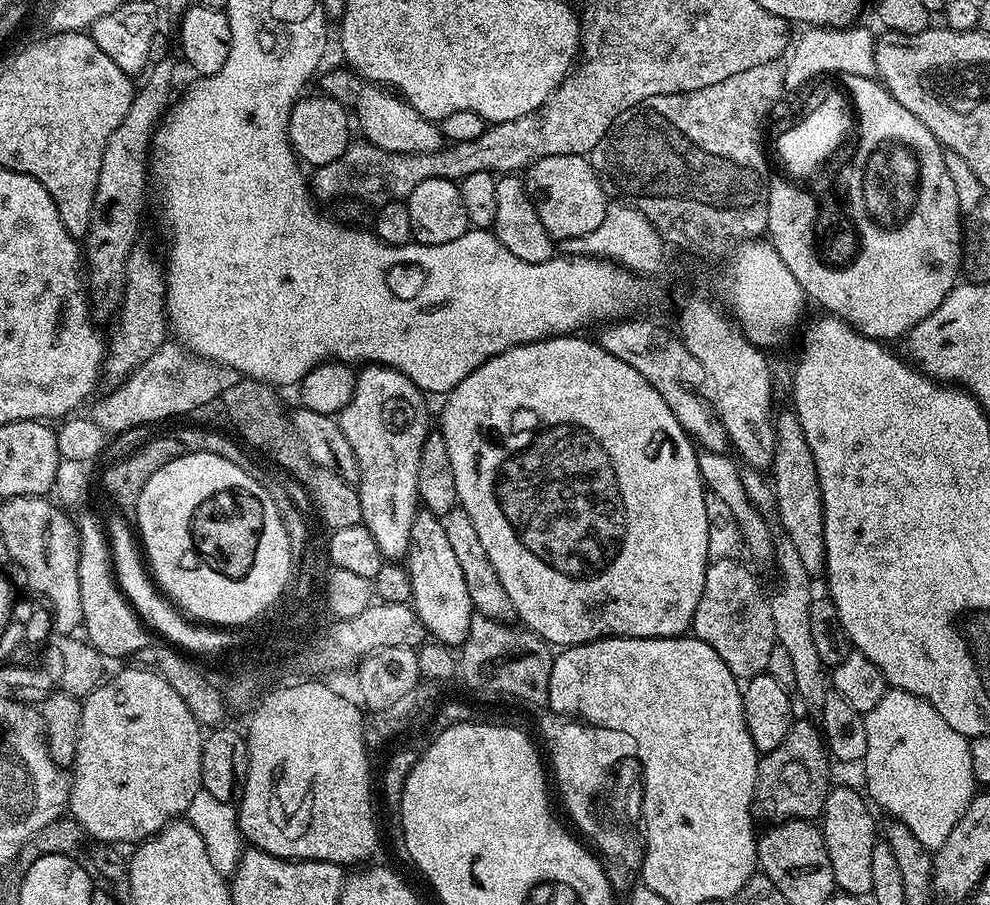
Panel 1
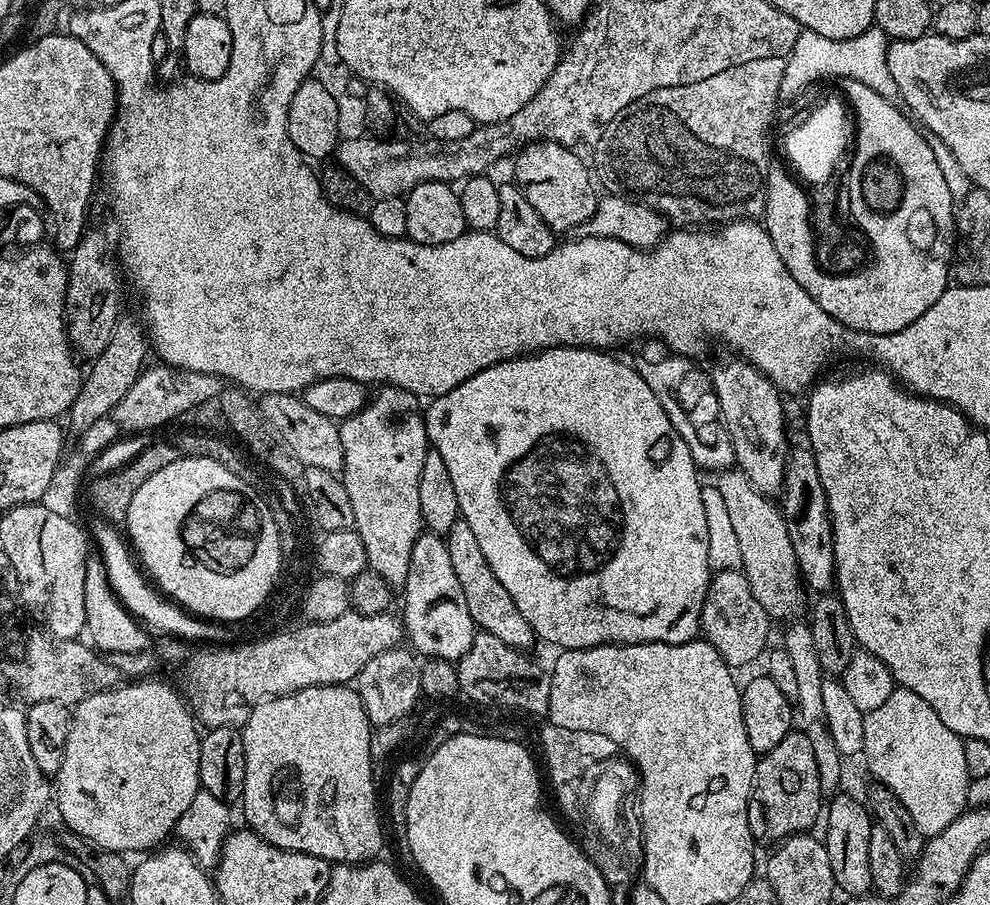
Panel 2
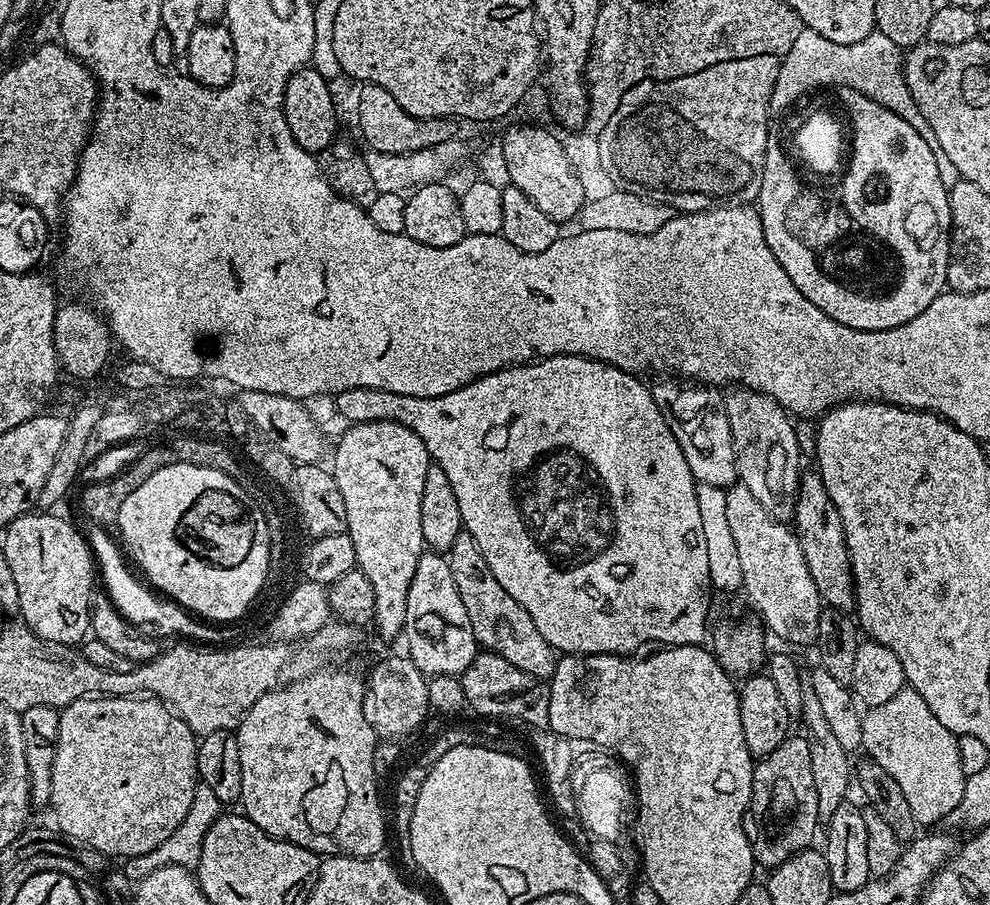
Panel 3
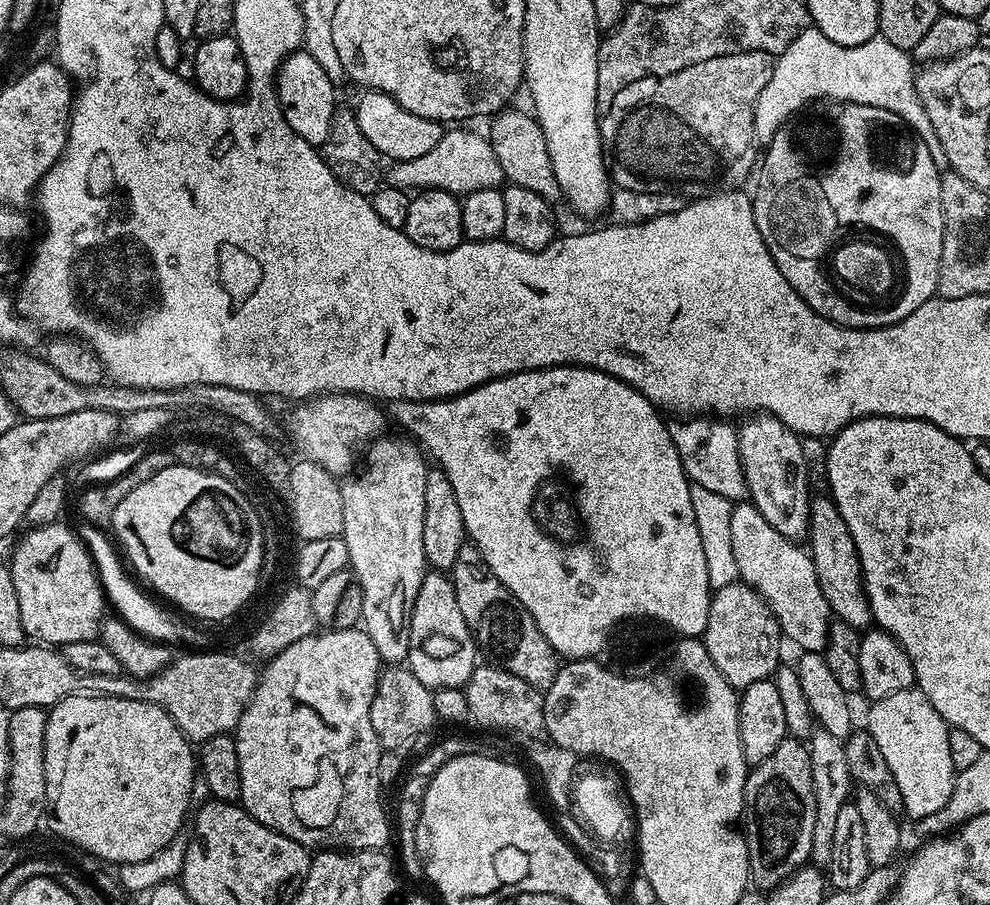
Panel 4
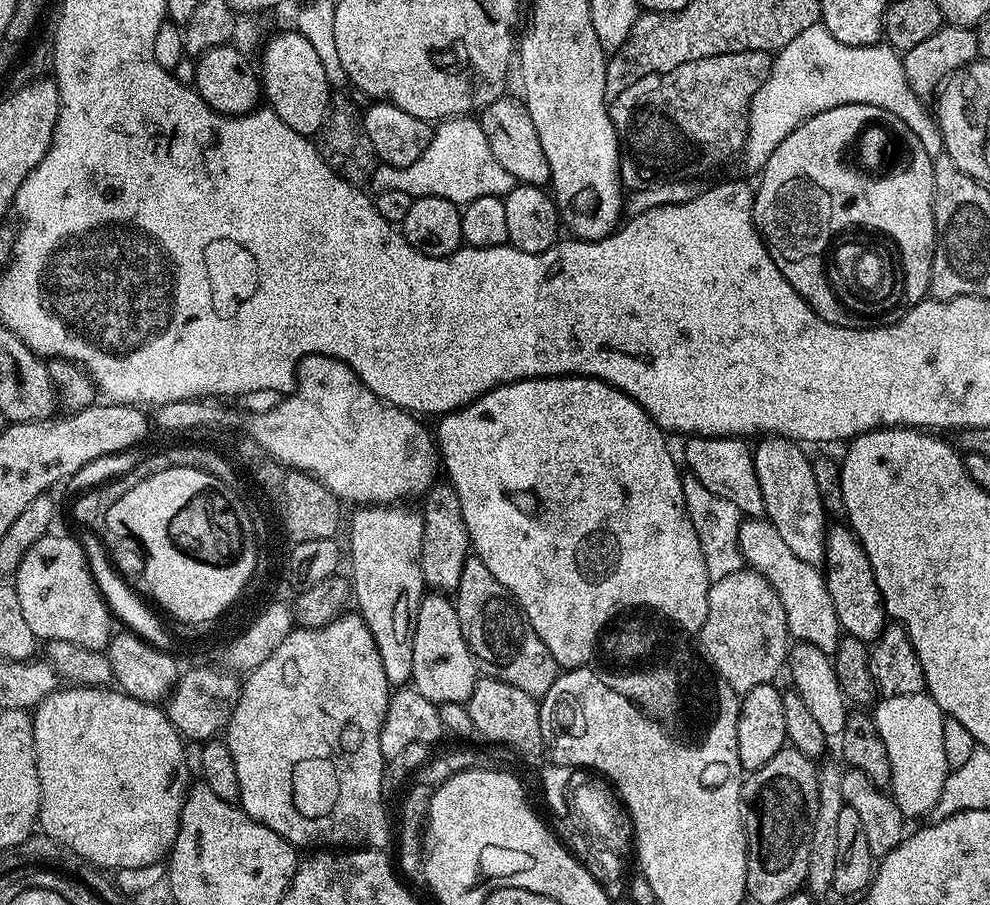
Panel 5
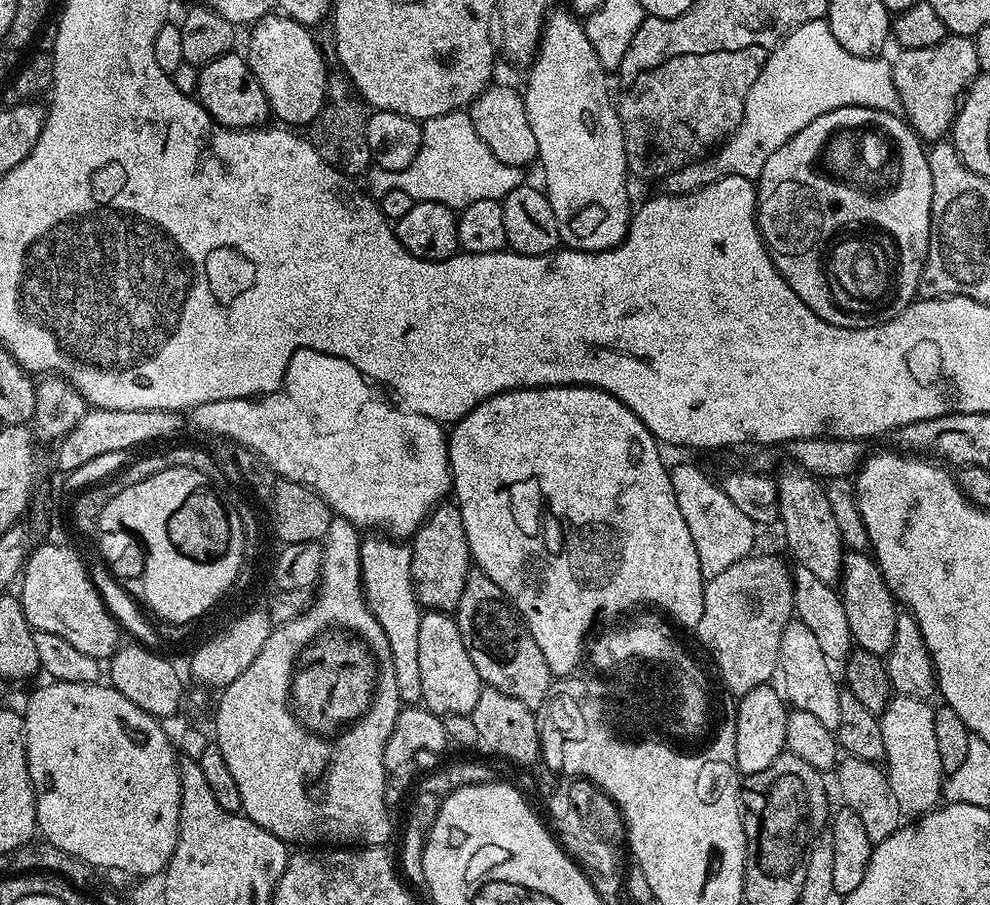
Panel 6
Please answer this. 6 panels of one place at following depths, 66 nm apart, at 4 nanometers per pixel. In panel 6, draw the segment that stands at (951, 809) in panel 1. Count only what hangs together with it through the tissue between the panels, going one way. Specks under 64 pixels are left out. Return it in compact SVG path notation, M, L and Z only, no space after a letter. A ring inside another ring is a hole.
M893 695L892 701L886 706L884 712L879 713L882 742L884 743L884 760L890 790L894 790L894 798L898 798L901 813L919 818L925 812L931 812L941 803L944 791L946 773L942 770L942 758L938 758L938 741L934 735L934 714L936 708L928 700L919 700L909 696Z

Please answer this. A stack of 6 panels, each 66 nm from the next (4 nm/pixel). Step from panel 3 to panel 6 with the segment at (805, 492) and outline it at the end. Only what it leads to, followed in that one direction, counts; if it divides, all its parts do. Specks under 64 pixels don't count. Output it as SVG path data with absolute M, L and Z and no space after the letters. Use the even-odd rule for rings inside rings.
M845 551L844 565L840 568L838 593L855 647L870 650L870 654L884 658L887 657L890 646L894 646L898 601L886 586L882 570L876 565L875 559L867 551L864 552Z

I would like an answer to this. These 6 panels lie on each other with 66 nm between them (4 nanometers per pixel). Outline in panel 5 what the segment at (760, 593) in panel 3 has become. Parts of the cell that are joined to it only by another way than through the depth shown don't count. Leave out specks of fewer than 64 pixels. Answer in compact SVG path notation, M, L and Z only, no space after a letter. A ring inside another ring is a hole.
M749 517L741 521L739 550L745 563L753 571L766 577L782 599L789 635L795 641L818 646L824 653L832 655L837 648L842 629L829 591L826 590L823 571L817 565L795 557L790 546L779 537L778 530L767 519L761 517Z

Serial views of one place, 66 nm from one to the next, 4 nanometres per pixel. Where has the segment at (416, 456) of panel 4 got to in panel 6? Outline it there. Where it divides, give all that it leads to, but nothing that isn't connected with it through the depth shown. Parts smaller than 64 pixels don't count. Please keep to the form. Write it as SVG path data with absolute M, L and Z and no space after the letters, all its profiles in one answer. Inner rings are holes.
M372 534L360 541L360 574L364 581L364 594L370 601L370 607L380 620L390 642L390 654L394 658L394 678L398 678L398 694L408 706L419 705L422 701L422 670L418 670L418 626L422 615L422 605L412 585L412 550L407 543L384 534Z

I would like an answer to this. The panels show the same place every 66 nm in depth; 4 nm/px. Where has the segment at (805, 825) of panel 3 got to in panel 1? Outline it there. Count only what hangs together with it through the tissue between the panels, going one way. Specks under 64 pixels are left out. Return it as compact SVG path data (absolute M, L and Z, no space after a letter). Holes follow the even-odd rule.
M797 719L774 750L763 753L756 765L756 798L754 812L767 822L786 820L815 821L824 811L828 797L828 746L815 723Z

